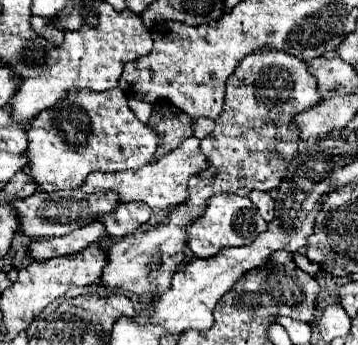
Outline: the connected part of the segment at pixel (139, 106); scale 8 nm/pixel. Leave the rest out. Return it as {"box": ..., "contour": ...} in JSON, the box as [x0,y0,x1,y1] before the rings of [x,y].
{"box":[127,97,153,123],"contour":[[[129,97],[129,103],[127,105],[131,105],[131,111],[137,115],[139,121],[143,121],[143,123],[149,121],[151,111],[153,111],[153,105],[149,105],[149,103],[145,103],[145,101],[137,99],[137,97]]]}

